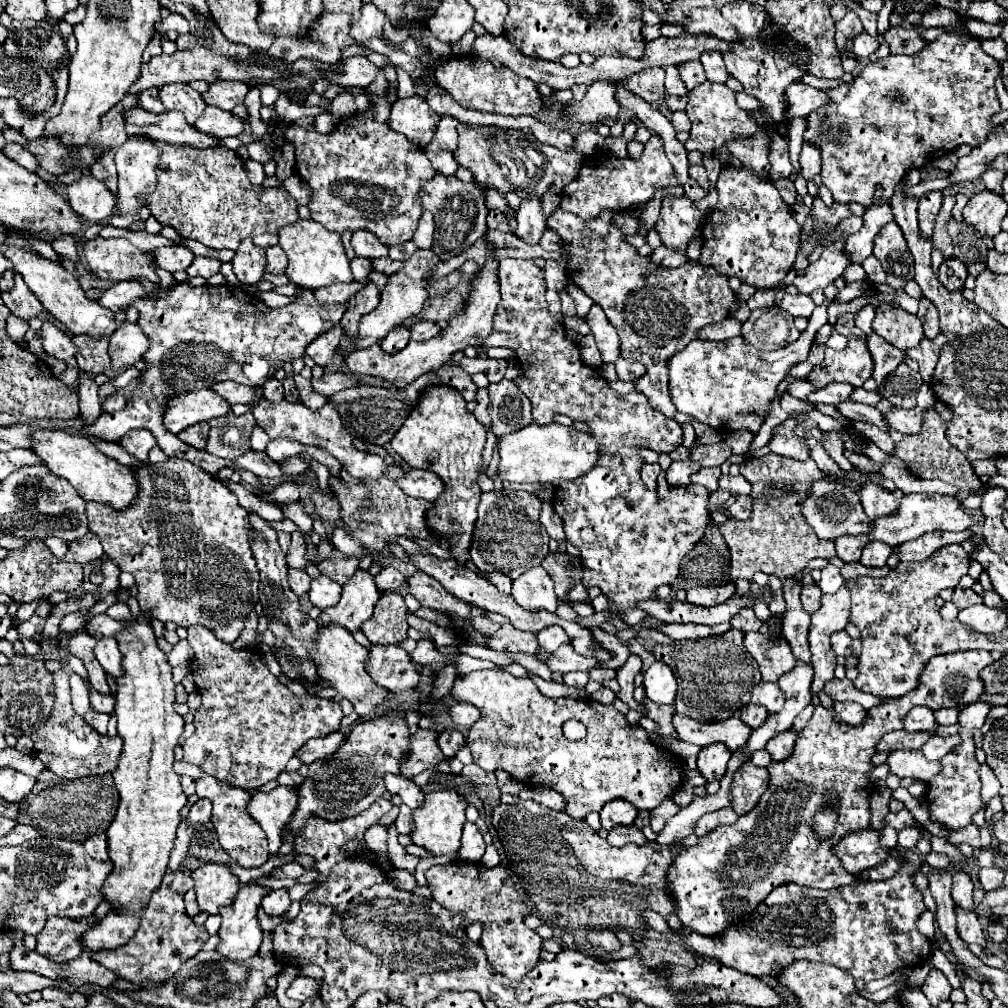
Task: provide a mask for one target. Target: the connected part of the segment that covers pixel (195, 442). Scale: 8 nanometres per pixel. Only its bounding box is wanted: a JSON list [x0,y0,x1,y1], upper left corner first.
[178,422,210,450]

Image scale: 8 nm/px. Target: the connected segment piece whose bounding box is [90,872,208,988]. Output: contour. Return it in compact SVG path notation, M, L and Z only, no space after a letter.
M166 872L160 888L152 894L152 900L144 910L140 928L136 930L134 938L128 944L118 946L114 950L92 952L90 958L102 964L104 968L116 972L120 978L140 984L144 988L162 986L174 974L176 962L190 960L194 954L198 954L200 946L208 940L206 928L196 926L184 910L184 894L190 888L192 888L192 878L188 872L176 872L176 874Z

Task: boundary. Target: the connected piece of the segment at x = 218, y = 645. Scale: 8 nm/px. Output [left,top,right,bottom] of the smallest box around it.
[184,626,342,790]

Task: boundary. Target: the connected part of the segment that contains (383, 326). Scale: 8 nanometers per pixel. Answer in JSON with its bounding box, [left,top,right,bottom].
[356,250,438,348]

